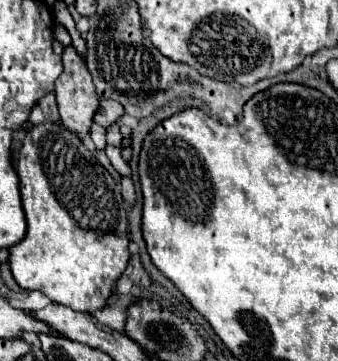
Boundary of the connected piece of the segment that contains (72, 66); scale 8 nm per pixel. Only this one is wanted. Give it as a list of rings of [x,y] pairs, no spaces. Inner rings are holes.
[[[67,46],[63,50],[63,66],[65,68],[63,68],[61,76],[55,80],[55,96],[57,96],[57,104],[59,104],[61,122],[67,130],[77,134],[79,138],[85,138],[85,136],[89,136],[93,116],[99,110],[99,96],[97,96],[97,90],[89,76],[89,70],[85,66],[85,60],[75,52],[73,46]]]

